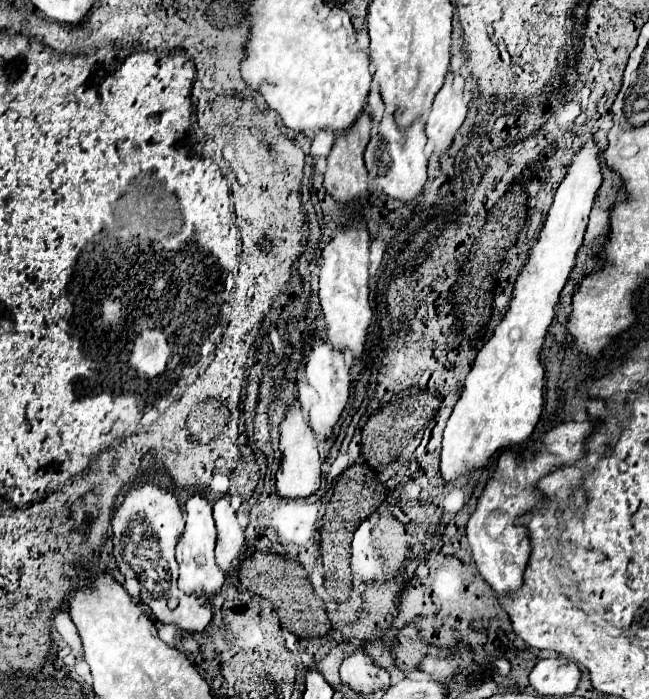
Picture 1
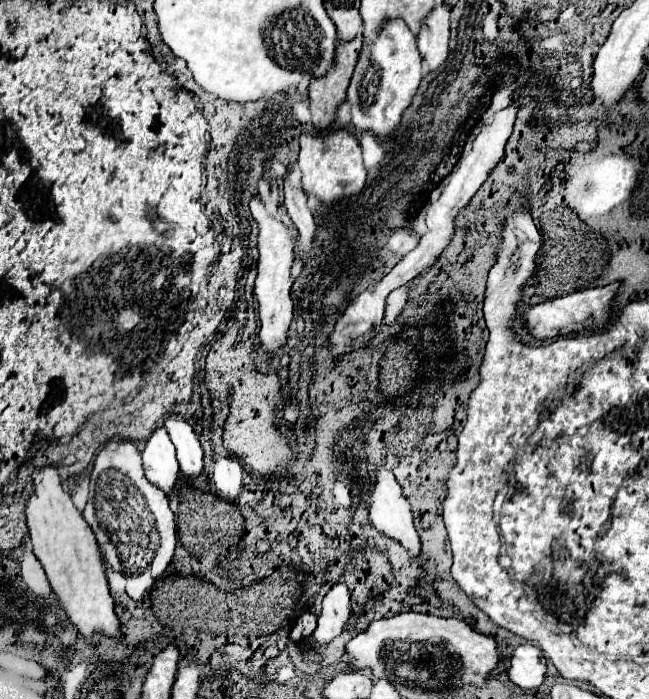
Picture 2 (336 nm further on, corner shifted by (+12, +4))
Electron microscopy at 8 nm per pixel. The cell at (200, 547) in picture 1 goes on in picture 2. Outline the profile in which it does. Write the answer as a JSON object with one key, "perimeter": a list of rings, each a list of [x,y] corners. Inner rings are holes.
{"perimeter":[[[164,426],[156,428],[152,436],[144,442],[142,462],[146,478],[152,484],[156,484],[166,494],[166,498],[178,494],[178,478],[180,478],[178,458]]]}

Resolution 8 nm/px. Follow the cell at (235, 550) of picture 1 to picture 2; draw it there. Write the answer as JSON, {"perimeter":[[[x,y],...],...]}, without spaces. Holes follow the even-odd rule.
{"perimeter":[[[170,414],[166,418],[166,430],[176,446],[182,476],[190,482],[200,480],[204,474],[204,450],[192,426],[180,414]]]}

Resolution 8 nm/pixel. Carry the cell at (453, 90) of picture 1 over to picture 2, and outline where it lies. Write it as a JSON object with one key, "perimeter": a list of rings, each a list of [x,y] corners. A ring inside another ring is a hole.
{"perimeter":[[[436,6],[432,14],[424,20],[424,26],[418,36],[418,50],[422,54],[422,64],[428,74],[438,74],[450,52],[450,22],[448,10],[444,6]]]}

